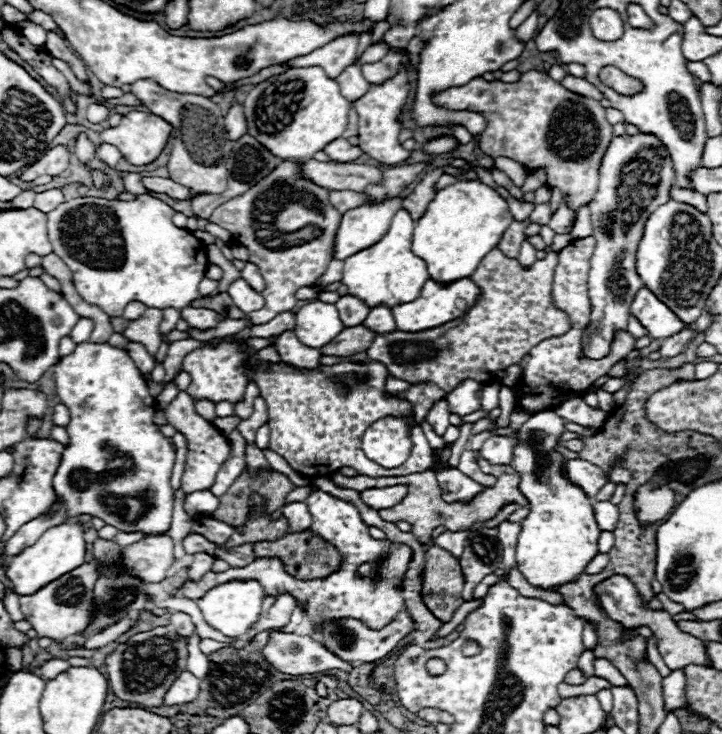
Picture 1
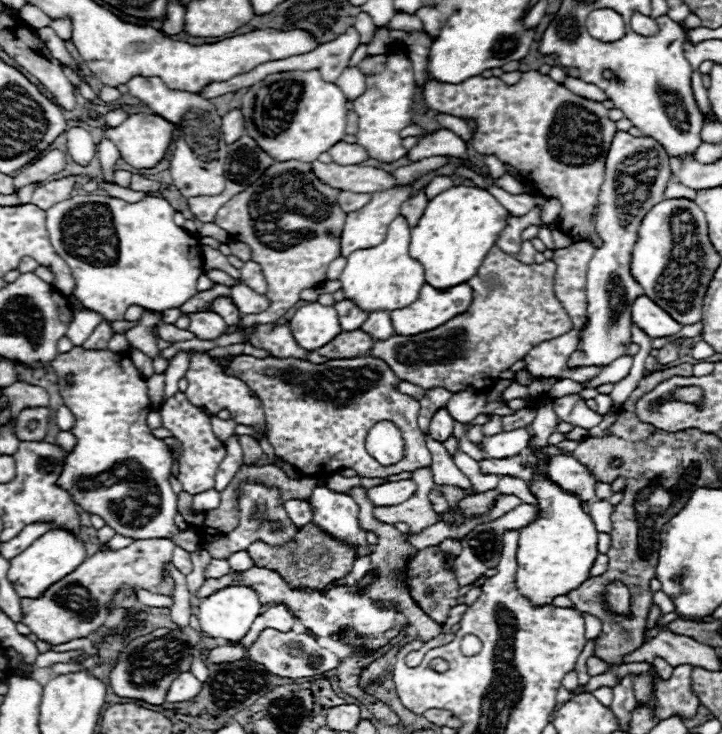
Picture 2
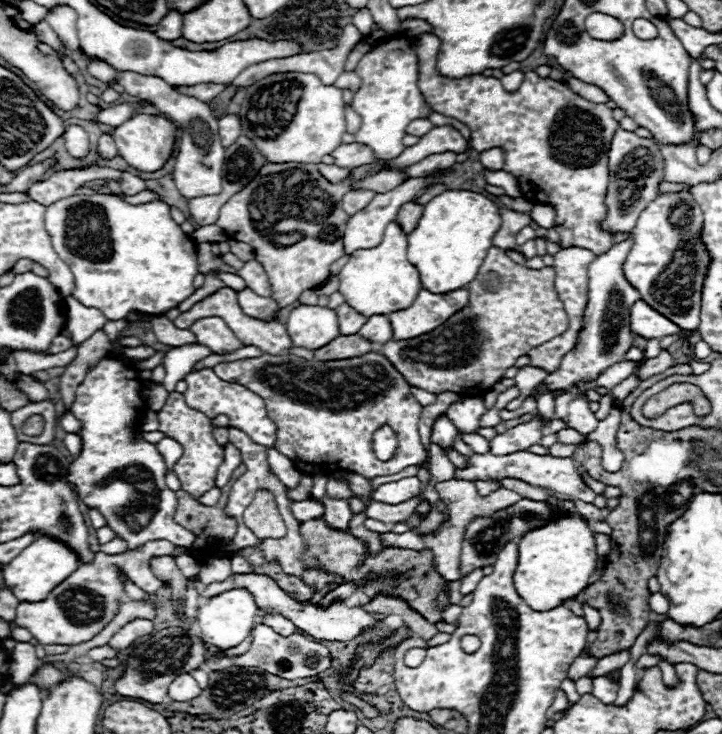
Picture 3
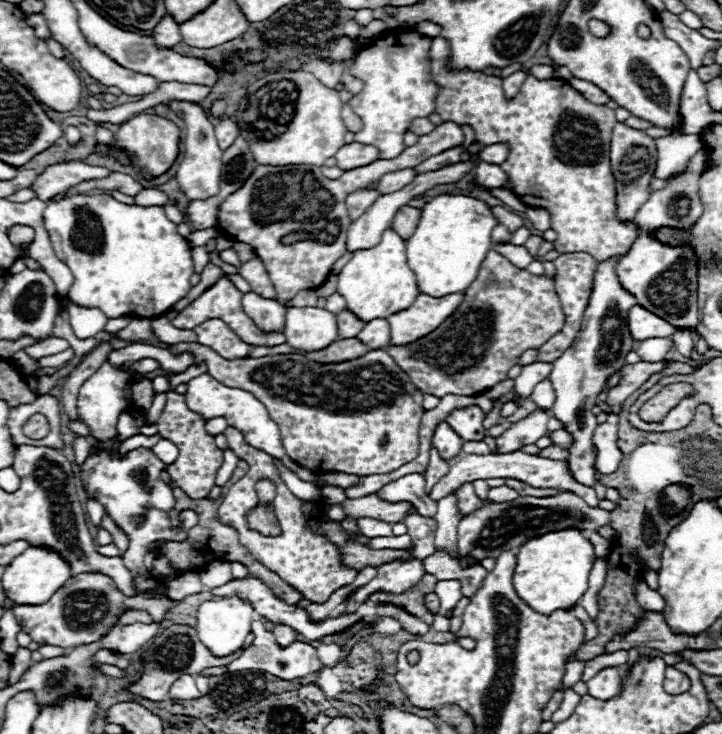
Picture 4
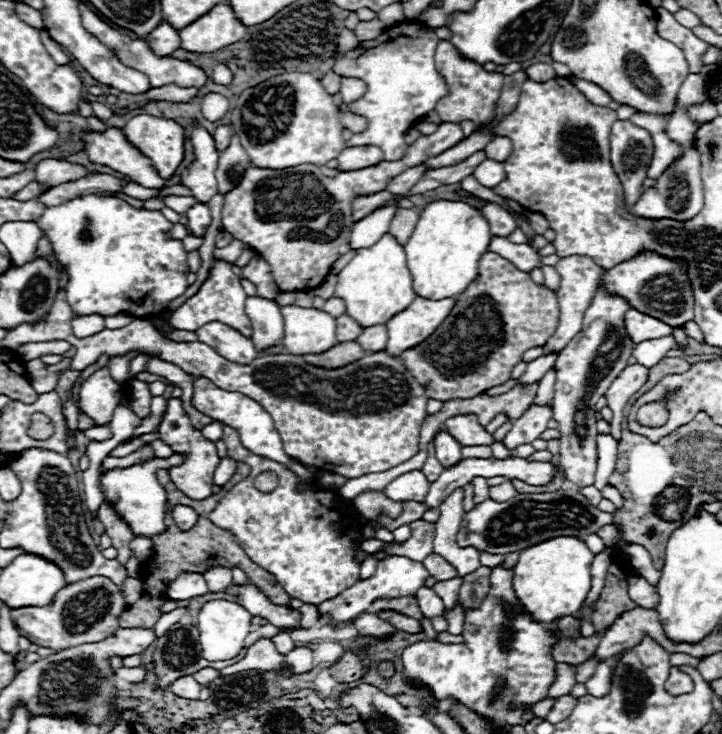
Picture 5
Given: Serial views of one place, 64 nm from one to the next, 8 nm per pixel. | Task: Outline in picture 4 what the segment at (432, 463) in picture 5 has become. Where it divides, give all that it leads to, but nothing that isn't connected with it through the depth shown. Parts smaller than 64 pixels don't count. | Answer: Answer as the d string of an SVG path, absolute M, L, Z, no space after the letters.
M432 448L432 450L430 450L430 464L428 464L426 472L424 472L424 478L426 478L426 494L430 494L432 486L434 486L440 478L444 478L444 474L448 474L448 470L450 470L450 462L442 460L440 454L438 454L438 450Z

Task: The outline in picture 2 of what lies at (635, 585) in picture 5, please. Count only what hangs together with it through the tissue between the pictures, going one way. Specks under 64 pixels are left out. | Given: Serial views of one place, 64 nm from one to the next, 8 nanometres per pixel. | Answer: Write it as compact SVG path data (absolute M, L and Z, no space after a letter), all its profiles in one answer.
M656 592L654 594L654 604L658 604L662 608L662 614L668 614L668 612L674 612L676 610L674 602L666 594L662 594L662 592Z

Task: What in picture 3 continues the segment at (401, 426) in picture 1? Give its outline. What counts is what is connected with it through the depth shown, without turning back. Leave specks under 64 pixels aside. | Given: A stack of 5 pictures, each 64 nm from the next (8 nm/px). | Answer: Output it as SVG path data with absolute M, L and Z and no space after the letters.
M382 426L380 430L376 430L376 434L372 434L372 448L374 454L384 462L388 458L392 458L392 454L396 452L398 446L398 438L396 432L390 430L390 426Z

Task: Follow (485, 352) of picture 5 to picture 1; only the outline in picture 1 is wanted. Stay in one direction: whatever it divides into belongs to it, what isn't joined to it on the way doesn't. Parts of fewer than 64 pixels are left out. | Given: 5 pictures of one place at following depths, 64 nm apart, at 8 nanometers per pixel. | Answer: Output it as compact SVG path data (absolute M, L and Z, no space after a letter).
M498 248L490 250L472 274L472 280L482 288L482 296L464 316L420 332L394 330L380 334L366 350L366 356L384 364L398 380L410 384L434 382L446 394L464 378L476 378L478 382L482 382L482 374L494 378L498 370L518 364L542 340L568 332L570 320L552 304L550 296L556 262L558 254L548 252L544 260L522 268Z

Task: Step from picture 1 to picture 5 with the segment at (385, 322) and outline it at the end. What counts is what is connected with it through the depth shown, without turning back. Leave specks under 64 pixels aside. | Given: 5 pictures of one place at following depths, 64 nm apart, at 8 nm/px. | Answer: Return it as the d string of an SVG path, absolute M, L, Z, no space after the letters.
M376 324L376 326L364 328L360 338L356 338L356 342L360 342L360 346L364 346L364 350L370 350L370 352L384 350L386 342L388 342L386 324Z

